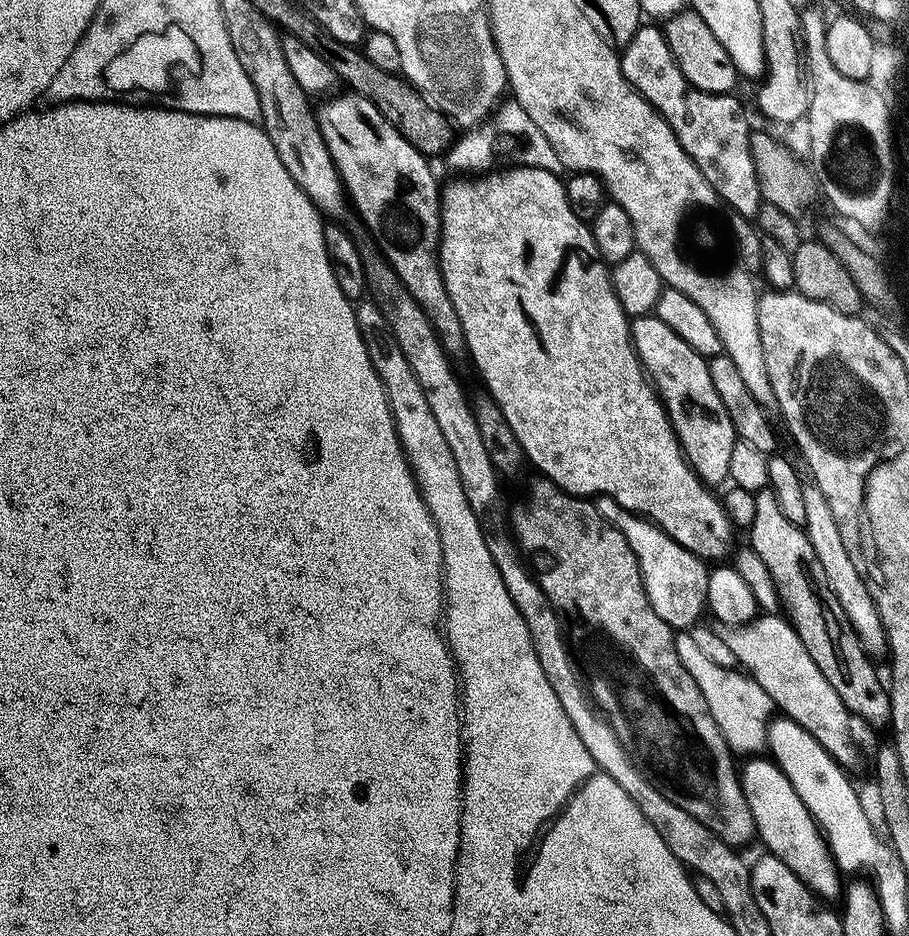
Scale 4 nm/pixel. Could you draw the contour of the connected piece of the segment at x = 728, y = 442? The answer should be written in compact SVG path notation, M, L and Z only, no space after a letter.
M654 314L633 319L631 326L632 342L636 345L640 363L668 409L672 428L680 439L688 463L709 486L729 483L732 475L730 462L734 458L738 437L734 422L714 388L709 361L699 356L689 344L682 342L682 338L678 338L678 334L674 334L674 330L670 330L670 326L666 326L666 322Z

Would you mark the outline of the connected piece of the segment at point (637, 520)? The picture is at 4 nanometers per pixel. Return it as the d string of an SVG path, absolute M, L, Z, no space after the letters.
M598 496L594 503L598 514L602 514L602 518L606 518L624 535L626 542L630 542L630 550L634 550L640 563L646 594L650 598L650 606L654 606L654 614L658 614L658 618L662 618L662 622L666 622L674 630L691 630L697 627L709 607L709 565L680 546L674 538L667 536L657 524L628 512L614 498Z

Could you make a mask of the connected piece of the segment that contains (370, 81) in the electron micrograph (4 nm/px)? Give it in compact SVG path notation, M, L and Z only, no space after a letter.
M311 18L305 20L305 30L302 31L304 42L334 70L343 85L348 84L355 95L374 102L379 112L424 156L443 157L450 152L456 142L452 122L436 108L429 106L424 96L411 83L401 75L378 69L360 48L338 42L315 20Z

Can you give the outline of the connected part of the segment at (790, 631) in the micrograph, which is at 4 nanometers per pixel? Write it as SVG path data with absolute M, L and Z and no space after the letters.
M766 614L748 625L735 625L732 632L738 635L734 647L737 663L770 694L773 705L781 707L787 719L806 729L841 768L854 771L860 762L860 752L852 744L854 718L842 698L838 697L834 686L830 685L818 664L810 657L791 621L778 614Z

